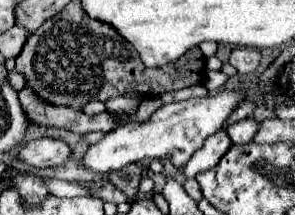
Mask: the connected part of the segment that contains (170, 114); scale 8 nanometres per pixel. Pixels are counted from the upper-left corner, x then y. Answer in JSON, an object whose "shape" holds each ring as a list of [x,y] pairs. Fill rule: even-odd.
{"shape":[[[220,92],[216,96],[206,98],[190,98],[184,102],[172,102],[156,110],[146,122],[130,122],[126,126],[118,126],[108,132],[100,142],[90,144],[80,164],[92,172],[106,174],[112,170],[120,170],[128,164],[140,162],[144,158],[164,159],[184,162],[203,146],[204,140],[218,132],[226,118],[232,114],[238,102],[244,100],[242,92]]]}

